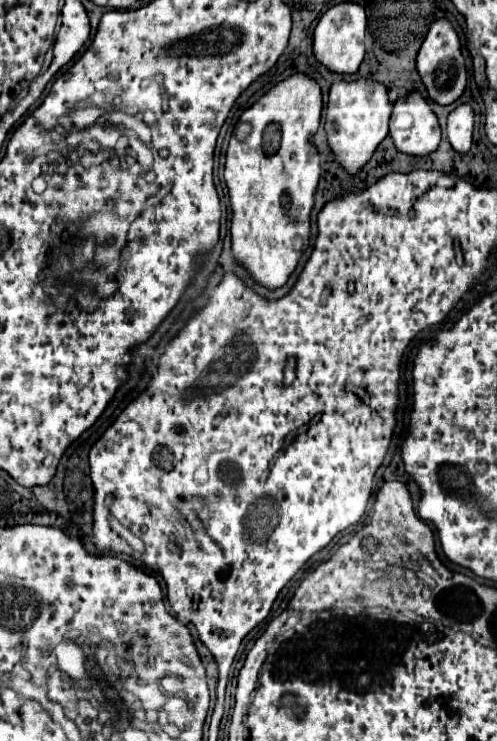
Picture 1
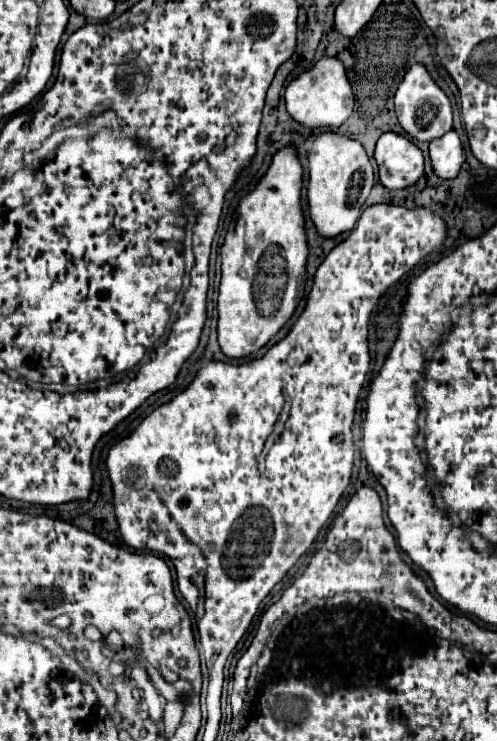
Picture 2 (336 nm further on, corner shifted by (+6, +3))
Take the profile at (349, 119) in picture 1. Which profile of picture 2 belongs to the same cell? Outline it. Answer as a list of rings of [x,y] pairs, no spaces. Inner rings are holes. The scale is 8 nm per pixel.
[[[320,133],[308,145],[308,163],[310,163],[310,183],[308,183],[308,209],[310,217],[324,237],[336,237],[344,231],[350,231],[360,213],[362,205],[374,185],[374,171],[368,159],[364,145],[348,135],[340,133]]]

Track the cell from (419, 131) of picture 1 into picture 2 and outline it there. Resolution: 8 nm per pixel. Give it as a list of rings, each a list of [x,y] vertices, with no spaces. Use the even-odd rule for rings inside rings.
[[[386,131],[376,143],[376,163],[380,183],[388,189],[404,189],[424,173],[424,155],[408,139],[394,131]]]

